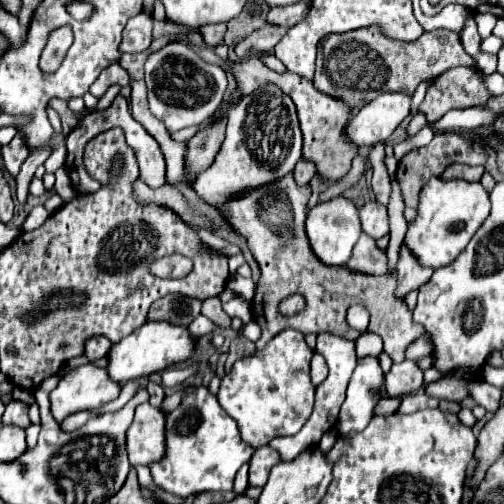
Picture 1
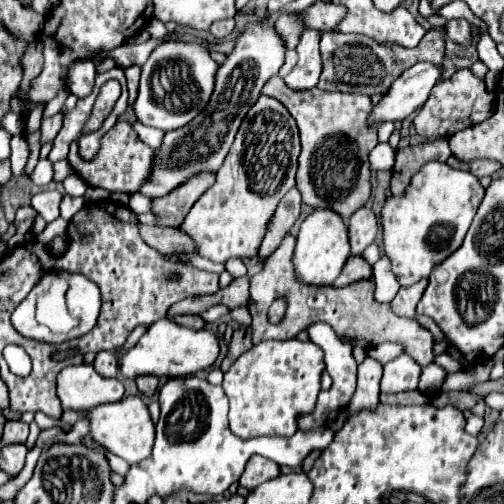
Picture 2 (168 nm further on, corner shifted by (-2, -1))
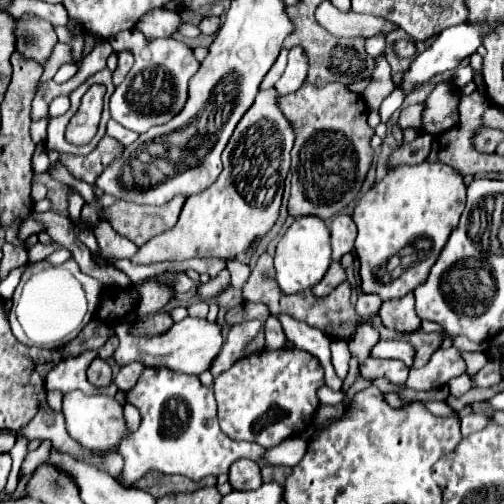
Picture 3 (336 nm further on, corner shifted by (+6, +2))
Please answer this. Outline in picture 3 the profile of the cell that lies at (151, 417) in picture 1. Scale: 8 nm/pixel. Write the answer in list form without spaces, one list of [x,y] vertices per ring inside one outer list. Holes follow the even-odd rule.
[[[72,391],[64,395],[62,413],[66,419],[68,435],[86,449],[110,451],[110,449],[116,449],[116,445],[120,445],[124,437],[130,437],[130,431],[124,419],[124,403],[120,403],[114,397],[106,397],[106,395],[88,397],[88,395],[82,395],[80,391]]]

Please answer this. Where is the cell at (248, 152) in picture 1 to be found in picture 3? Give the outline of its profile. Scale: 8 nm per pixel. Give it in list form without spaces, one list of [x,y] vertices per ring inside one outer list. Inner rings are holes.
[[[258,91],[256,101],[252,107],[244,113],[240,123],[236,125],[224,153],[222,153],[222,163],[224,169],[220,177],[204,189],[204,193],[198,193],[196,197],[188,197],[178,223],[168,231],[160,233],[152,241],[140,247],[140,251],[132,257],[134,263],[156,263],[156,261],[188,261],[194,257],[218,257],[218,259],[234,259],[236,255],[244,253],[246,247],[252,243],[256,237],[264,237],[268,229],[274,225],[282,201],[282,191],[284,191],[284,181],[290,171],[290,149],[294,143],[294,131],[288,119],[280,113],[276,107],[276,91]]]

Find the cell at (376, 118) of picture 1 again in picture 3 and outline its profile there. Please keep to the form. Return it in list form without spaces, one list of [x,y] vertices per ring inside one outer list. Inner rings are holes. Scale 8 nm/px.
[[[462,23],[462,25],[456,25],[456,27],[444,29],[444,31],[436,37],[436,41],[432,43],[432,47],[428,47],[424,53],[420,53],[420,55],[416,55],[416,57],[412,59],[410,67],[402,73],[402,81],[400,81],[398,87],[400,87],[404,93],[410,93],[410,91],[414,91],[416,85],[430,81],[434,75],[456,69],[458,63],[460,63],[464,57],[476,53],[476,49],[482,45],[482,37],[484,37],[486,33],[488,33],[488,27],[486,27],[486,25],[470,25],[470,23]]]

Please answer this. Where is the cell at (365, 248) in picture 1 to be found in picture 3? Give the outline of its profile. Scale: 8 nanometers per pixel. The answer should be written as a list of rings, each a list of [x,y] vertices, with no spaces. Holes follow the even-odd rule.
[[[332,261],[332,265],[330,265],[330,269],[326,271],[326,275],[324,275],[324,279],[318,283],[318,287],[314,287],[312,291],[318,295],[318,297],[324,297],[324,295],[328,295],[332,289],[336,289],[340,283],[344,283],[346,281],[346,269],[342,267],[342,263],[340,261]]]

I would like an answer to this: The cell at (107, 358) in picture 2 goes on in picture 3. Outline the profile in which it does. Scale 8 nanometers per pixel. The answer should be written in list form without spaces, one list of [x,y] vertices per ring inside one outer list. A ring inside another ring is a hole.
[[[96,357],[90,363],[90,367],[88,367],[88,381],[92,385],[110,385],[112,383],[112,369],[110,369],[110,365],[104,359]]]

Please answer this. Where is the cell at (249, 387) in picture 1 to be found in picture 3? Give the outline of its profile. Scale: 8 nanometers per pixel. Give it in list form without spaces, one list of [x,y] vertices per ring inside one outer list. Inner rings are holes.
[[[262,349],[238,359],[214,379],[220,429],[238,441],[254,441],[274,447],[312,425],[318,409],[318,387],[324,385],[324,369],[302,349]]]

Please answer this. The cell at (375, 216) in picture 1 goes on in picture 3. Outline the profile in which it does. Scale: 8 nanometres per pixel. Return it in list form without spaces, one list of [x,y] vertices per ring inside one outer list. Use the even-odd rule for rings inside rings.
[[[340,213],[330,223],[332,233],[332,259],[340,259],[344,253],[350,253],[354,249],[356,241],[356,225],[352,221],[352,215]]]

